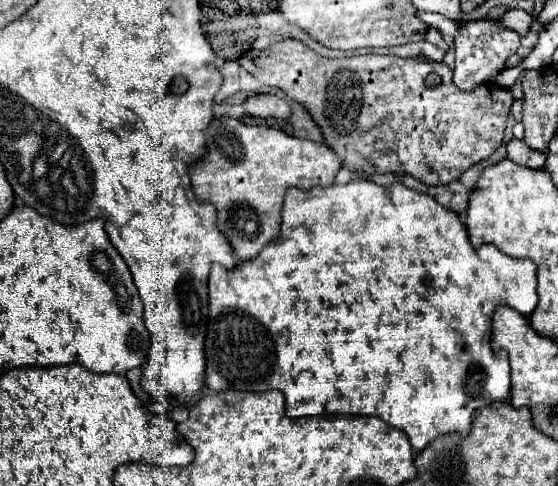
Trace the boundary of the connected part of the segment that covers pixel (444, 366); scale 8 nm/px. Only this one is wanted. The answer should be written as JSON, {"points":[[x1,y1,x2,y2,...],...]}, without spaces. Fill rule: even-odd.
{"points":[[352,179,346,185,312,187,308,191,288,189,282,207,284,229,278,241,270,241,254,259,238,263,234,269,214,269,208,279,208,331,206,331,206,387,212,391,238,389,238,391,268,391,278,389,286,399,286,413,294,417,310,417,324,413,346,413,346,415,372,415,380,417,388,425,402,429,412,447,422,451,434,437,460,431,470,431,472,411,490,405,494,401,506,401,510,395,510,369,506,353,494,355,490,349,490,327,492,313,498,305,508,305,522,315,530,315,538,305,536,295,536,265,530,259,512,259,498,251,494,245,472,247,466,227,460,217,436,203,430,195,418,193,404,187,380,187,374,181],[294,221,294,229,288,233,286,225]]}

